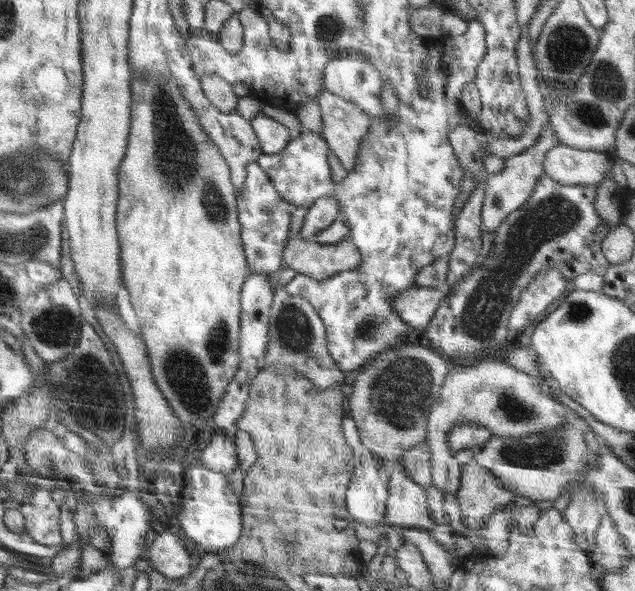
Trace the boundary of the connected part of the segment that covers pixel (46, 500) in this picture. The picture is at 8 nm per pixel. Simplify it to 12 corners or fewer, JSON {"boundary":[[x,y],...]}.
{"boundary":[[37,487],[23,499],[25,531],[47,546],[62,544],[61,508]]}

